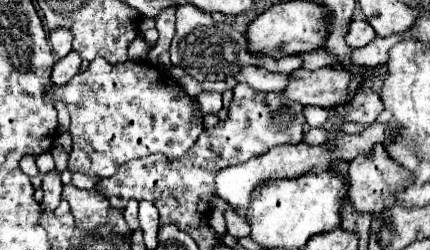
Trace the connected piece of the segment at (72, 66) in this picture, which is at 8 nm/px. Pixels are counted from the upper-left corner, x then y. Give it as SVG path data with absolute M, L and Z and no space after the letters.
M72 50L66 58L62 58L62 60L58 60L58 62L54 64L52 82L54 82L56 86L68 84L68 80L80 72L80 62L82 62L82 58Z

